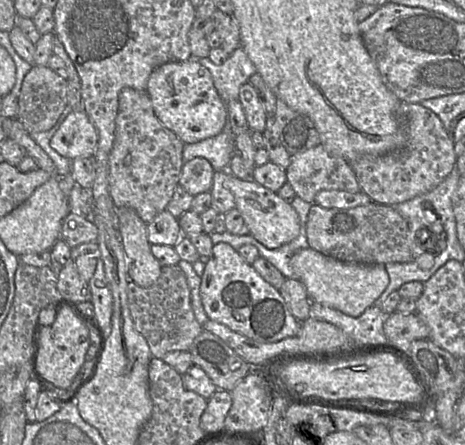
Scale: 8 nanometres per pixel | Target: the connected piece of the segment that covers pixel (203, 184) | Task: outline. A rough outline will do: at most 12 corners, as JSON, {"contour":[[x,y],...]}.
{"contour":[[205,158],[183,164],[179,187],[210,191],[215,170]]}

